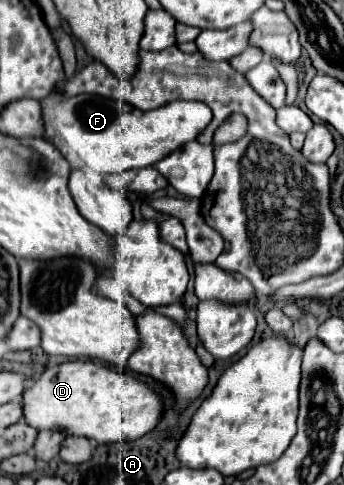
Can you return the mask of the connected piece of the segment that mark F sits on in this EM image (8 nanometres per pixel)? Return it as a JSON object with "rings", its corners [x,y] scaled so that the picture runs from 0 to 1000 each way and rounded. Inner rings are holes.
{"rings":[[[230,194],[160,219],[154,264],[206,301],[241,338],[288,359],[334,359],[445,342],[515,305],[567,289],[613,252],[619,231],[590,210],[509,206],[456,227],[398,227],[276,194]]]}

